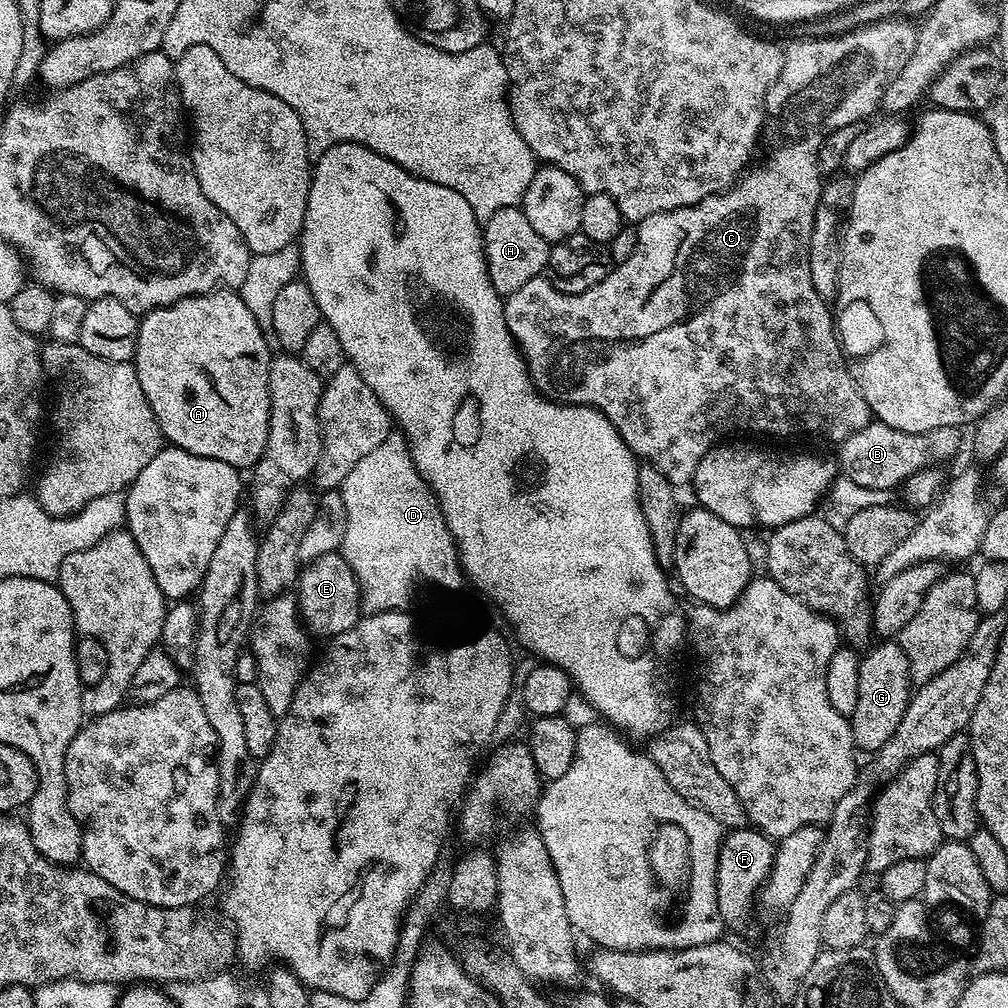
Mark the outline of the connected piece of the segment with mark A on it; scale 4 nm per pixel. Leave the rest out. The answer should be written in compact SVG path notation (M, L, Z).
M236 290L187 296L143 313L136 330L134 363L142 394L146 394L150 410L154 410L161 437L173 448L226 462L238 470L255 468L264 453L270 418L268 375L274 352L268 349L268 340L258 326L258 318L250 314L250 306Z

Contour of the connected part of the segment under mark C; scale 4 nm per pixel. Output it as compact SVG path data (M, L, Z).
M870 26L857 32L847 32L845 36L834 36L829 40L794 40L784 48L782 74L778 74L774 86L770 86L764 103L764 111L770 117L771 127L772 124L776 127L780 140L773 142L772 149L768 152L768 161L764 165L757 163L749 167L725 192L706 198L694 206L650 214L650 218L639 221L636 228L638 246L634 246L634 254L630 254L626 262L615 265L611 274L602 278L598 286L582 294L566 294L559 292L547 275L541 274L530 278L526 286L514 290L514 294L510 294L504 300L506 326L524 354L524 360L528 363L528 373L532 375L536 391L561 404L585 404L597 408L606 418L610 418L632 455L654 465L674 486L691 485L696 478L698 462L702 462L702 458L711 448L731 437L728 436L731 432L765 432L768 436L813 436L816 440L839 442L862 430L862 426L866 426L873 419L866 398L862 398L860 387L856 385L856 380L848 368L848 361L836 331L833 309L829 301L823 300L818 290L814 290L808 257L810 234L814 230L814 214L822 187L822 173L818 166L820 147L827 136L834 134L834 130L839 130L841 126L861 123L857 116L834 114L836 110L832 108L840 100L842 74L846 66L854 62L854 56L862 56L862 52L870 48L872 36L867 30L870 30Z

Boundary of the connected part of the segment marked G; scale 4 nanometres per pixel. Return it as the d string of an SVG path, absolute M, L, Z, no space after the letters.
M888 638L876 643L867 649L868 653L860 656L858 703L850 717L852 740L861 753L867 754L876 753L879 748L886 746L886 742L890 742L890 734L898 730L898 722L902 722L908 698L914 691L912 677L908 674L908 659L899 642Z

